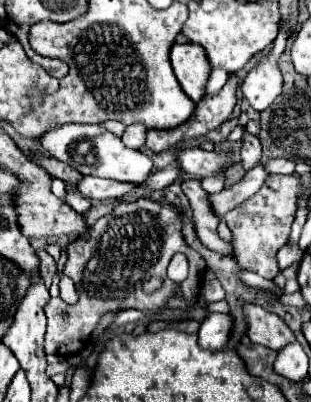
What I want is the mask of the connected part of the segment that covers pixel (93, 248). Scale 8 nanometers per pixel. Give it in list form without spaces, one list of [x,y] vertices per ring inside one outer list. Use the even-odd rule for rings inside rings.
[[[138,199],[132,203],[120,203],[112,213],[100,217],[90,229],[88,235],[72,239],[66,245],[68,259],[62,273],[72,277],[78,291],[78,303],[68,305],[62,299],[50,299],[44,307],[48,317],[46,329],[46,355],[70,357],[82,351],[90,333],[104,313],[118,309],[140,309],[140,311],[158,311],[174,297],[176,283],[166,277],[166,267],[174,253],[184,253],[190,263],[190,275],[182,283],[182,297],[196,297],[196,289],[202,285],[206,261],[194,249],[184,243],[182,237],[182,211],[176,207],[160,205],[150,199]],[[150,277],[162,277],[164,285],[160,291],[146,295],[142,291],[144,281]]]

